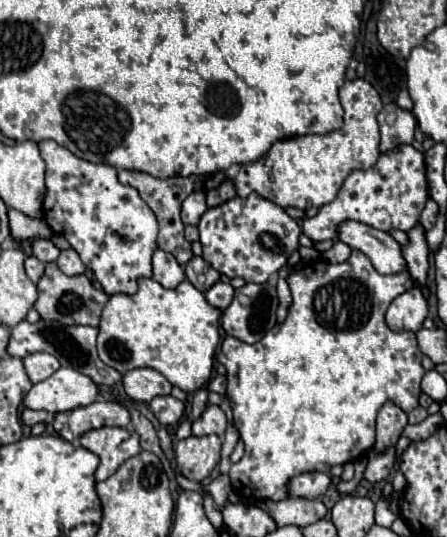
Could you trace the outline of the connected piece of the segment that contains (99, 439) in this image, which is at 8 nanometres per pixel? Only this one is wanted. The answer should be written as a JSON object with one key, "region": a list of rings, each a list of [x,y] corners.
{"region":[[[121,427],[91,429],[79,437],[79,445],[93,451],[101,459],[95,471],[97,481],[103,481],[113,475],[121,463],[141,451],[139,435],[133,429]]]}

